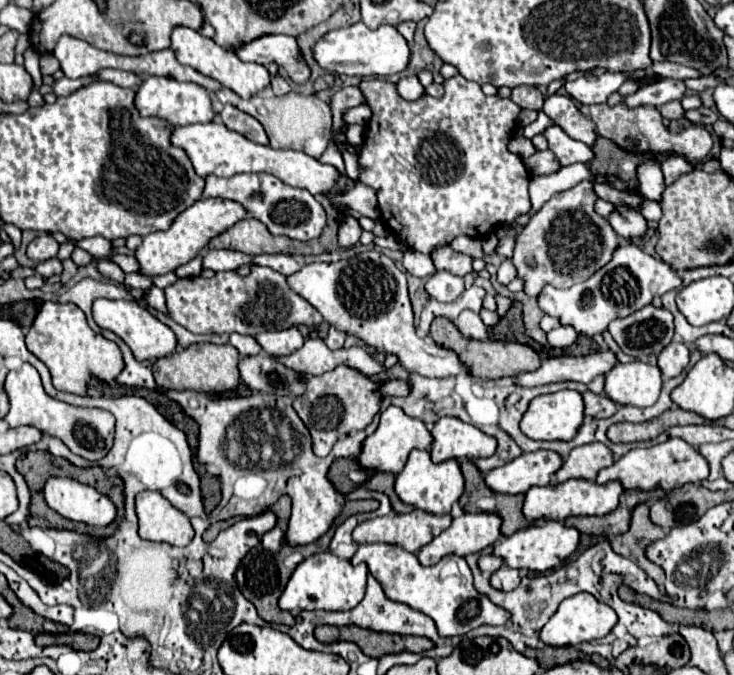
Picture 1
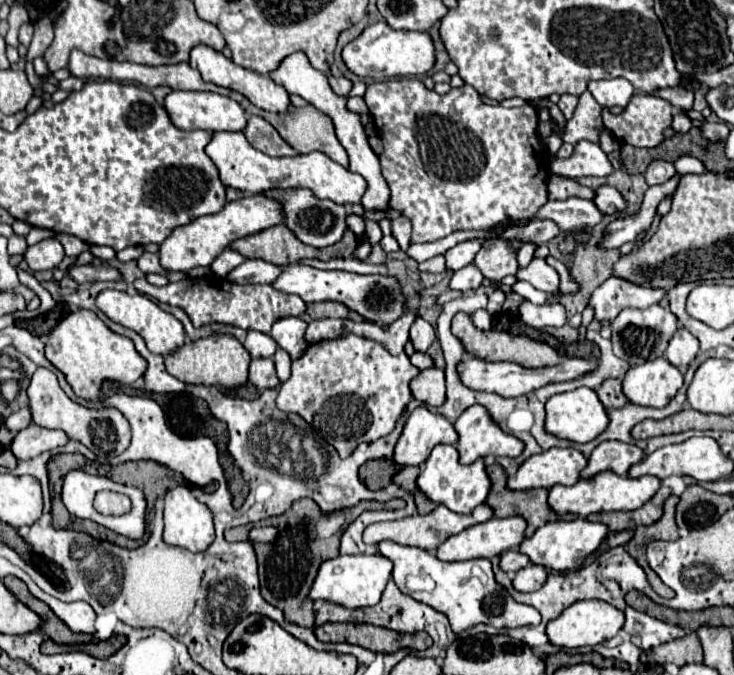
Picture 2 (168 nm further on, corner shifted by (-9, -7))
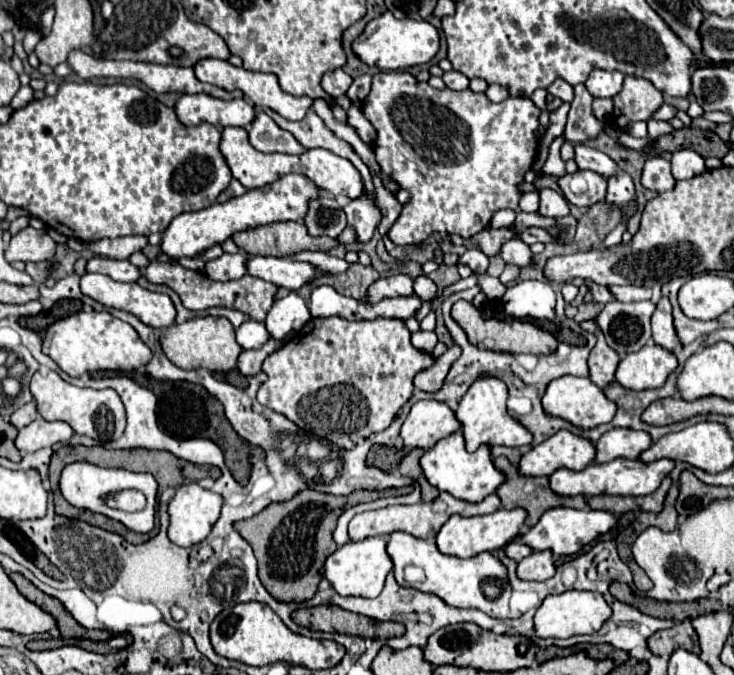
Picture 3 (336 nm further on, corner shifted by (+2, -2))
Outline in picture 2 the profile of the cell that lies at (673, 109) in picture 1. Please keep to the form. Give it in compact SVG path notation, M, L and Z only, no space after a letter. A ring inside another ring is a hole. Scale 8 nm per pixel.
M675 113L673 115L673 123L671 123L671 129L675 133L687 133L691 129L691 119L687 115L681 115L681 113Z

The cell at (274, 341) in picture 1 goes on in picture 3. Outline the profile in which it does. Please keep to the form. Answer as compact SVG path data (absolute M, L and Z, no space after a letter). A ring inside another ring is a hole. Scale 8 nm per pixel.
M290 292L286 298L276 300L266 316L266 328L272 338L282 340L288 332L298 332L310 320L310 312L306 302L296 294Z

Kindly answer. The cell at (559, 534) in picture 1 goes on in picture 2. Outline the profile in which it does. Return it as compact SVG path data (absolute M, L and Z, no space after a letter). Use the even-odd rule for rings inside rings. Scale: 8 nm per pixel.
M573 519L573 521L551 521L543 527L539 527L539 531L535 531L533 537L525 539L519 547L521 553L525 553L531 563L543 565L551 571L569 571L569 569L579 569L585 561L587 555L591 555L601 541L607 537L609 527L605 523L593 523L587 519Z

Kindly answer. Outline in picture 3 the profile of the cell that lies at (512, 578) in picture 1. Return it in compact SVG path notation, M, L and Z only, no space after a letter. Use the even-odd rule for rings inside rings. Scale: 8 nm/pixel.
M548 550L544 552L532 552L528 558L518 562L516 574L520 580L548 580L556 572L552 554Z

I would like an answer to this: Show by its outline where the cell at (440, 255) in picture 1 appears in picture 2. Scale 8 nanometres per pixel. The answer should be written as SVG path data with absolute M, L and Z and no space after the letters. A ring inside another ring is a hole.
M491 237L483 241L473 263L491 281L501 281L507 275L515 275L519 269L517 251L523 247L521 239L499 239Z

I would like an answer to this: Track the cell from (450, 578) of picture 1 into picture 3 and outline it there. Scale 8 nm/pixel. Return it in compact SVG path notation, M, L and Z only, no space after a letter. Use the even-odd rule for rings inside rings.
M392 532L388 536L388 556L392 558L392 572L400 586L410 586L420 592L428 592L444 600L452 608L476 608L492 618L508 618L510 608L508 600L512 594L512 588L508 584L506 568L500 564L500 560L490 554L482 552L472 558L456 558L440 554L434 540L420 540L406 532ZM406 568L418 568L424 572L422 582L410 582L406 576Z

